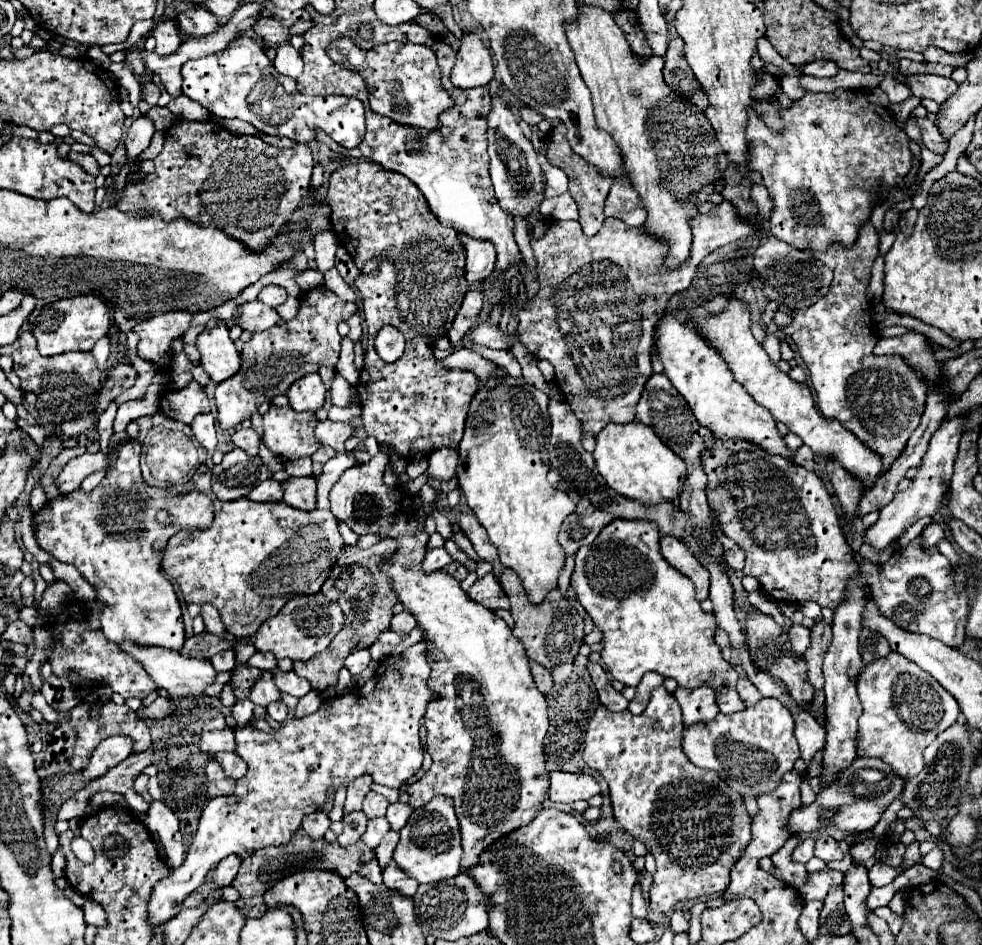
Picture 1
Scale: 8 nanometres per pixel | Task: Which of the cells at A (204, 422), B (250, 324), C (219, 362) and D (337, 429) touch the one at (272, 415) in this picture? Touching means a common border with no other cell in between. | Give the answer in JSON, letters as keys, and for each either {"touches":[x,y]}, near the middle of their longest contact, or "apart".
{"A":"apart","B":"apart","C":"apart","D":{"touches":[314,434]}}

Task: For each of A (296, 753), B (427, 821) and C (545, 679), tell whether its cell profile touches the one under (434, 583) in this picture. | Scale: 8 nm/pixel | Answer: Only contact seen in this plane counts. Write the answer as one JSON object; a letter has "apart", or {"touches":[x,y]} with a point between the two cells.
{"A":{"touches":[429,676]},"B":{"touches":[457,819]},"C":{"touches":[534,681]}}

